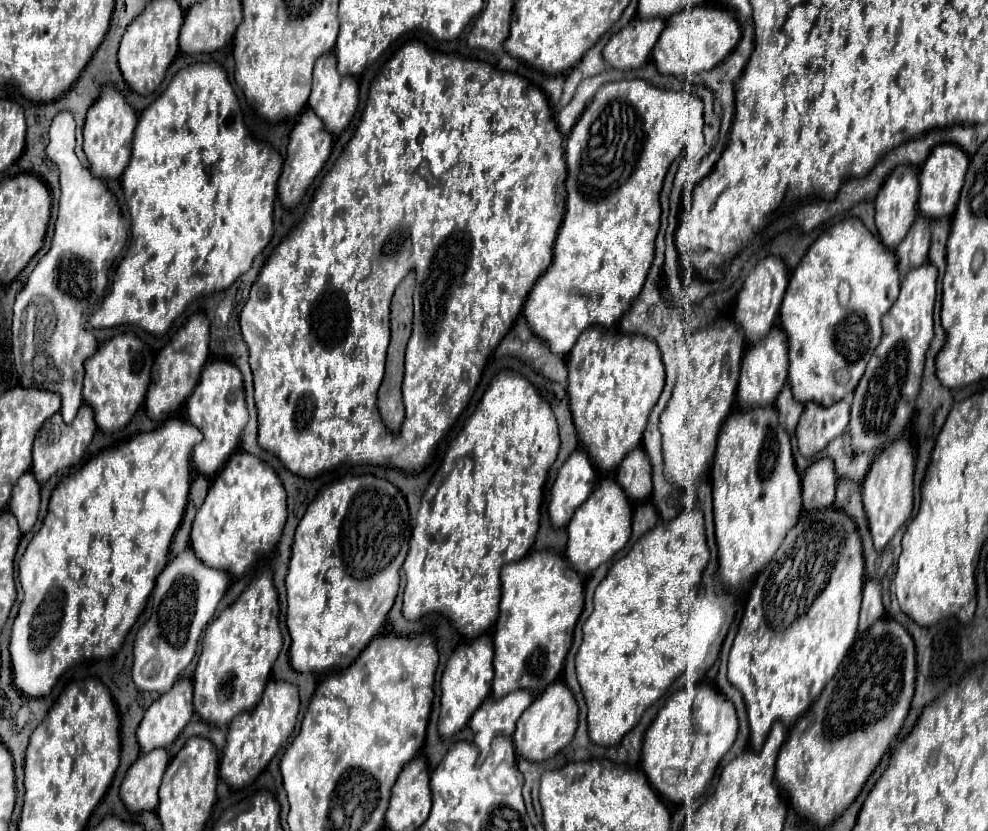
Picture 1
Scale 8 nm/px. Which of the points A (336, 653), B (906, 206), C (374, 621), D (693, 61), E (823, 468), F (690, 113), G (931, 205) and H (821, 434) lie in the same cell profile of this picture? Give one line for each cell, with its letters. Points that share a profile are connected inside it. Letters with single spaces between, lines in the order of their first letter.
A C
B
D
E
F
G
H

